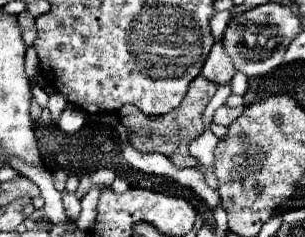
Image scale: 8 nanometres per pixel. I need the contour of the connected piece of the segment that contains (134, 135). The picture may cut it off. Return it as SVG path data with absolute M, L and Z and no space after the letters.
M197 75L193 81L191 81L191 87L187 89L187 95L183 97L183 103L167 113L167 115L157 115L157 117L149 117L149 115L143 115L139 109L135 109L133 105L123 105L117 115L119 115L119 121L127 127L129 131L129 141L135 149L139 149L141 153L163 153L163 155L171 155L173 163L177 167L193 167L195 161L191 159L191 155L187 155L187 143L189 139L195 139L203 133L203 109L207 107L207 103L211 101L211 97L215 95L219 85L215 83L207 83L207 79L203 79L201 75Z

